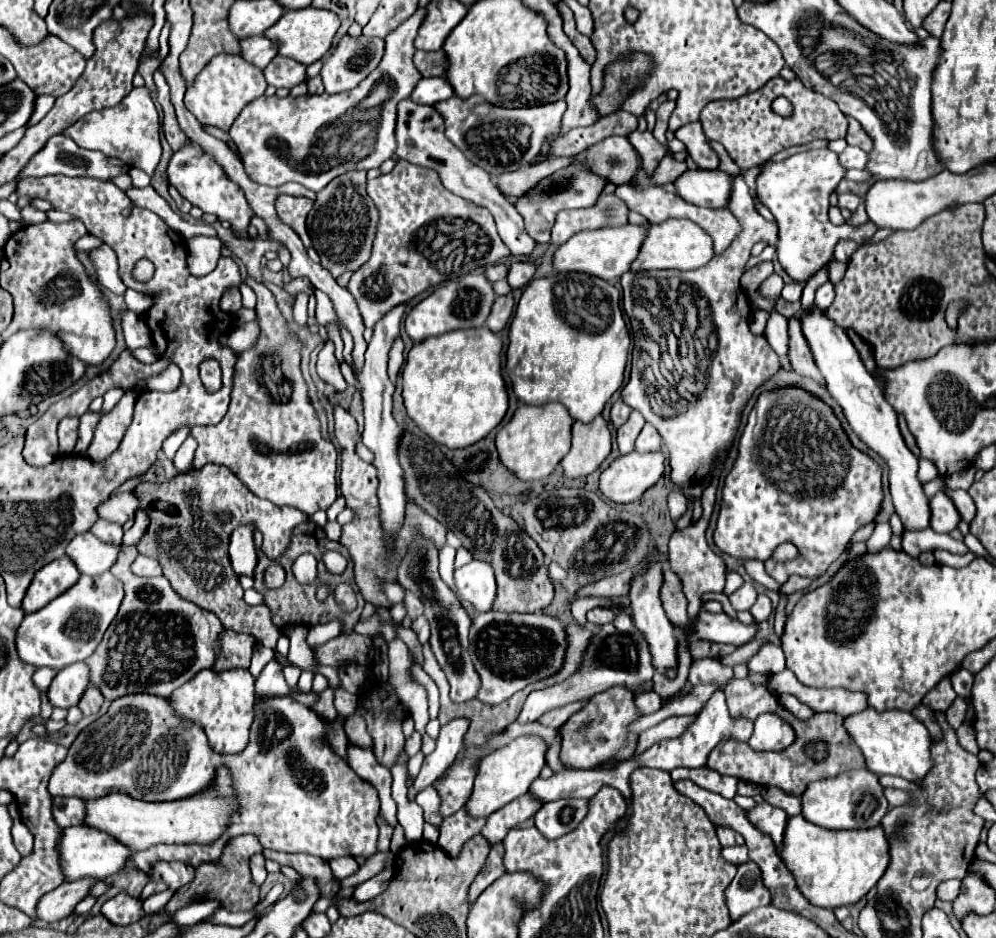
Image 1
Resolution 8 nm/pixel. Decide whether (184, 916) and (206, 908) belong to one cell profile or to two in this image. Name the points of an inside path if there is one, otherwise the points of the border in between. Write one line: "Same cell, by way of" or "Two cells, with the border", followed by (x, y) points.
Same cell, by way of (195, 913)

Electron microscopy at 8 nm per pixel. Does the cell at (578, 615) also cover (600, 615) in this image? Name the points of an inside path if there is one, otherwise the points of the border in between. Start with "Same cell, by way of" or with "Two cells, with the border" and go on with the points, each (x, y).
Two cells, with the border (588, 625), (586, 616), (591, 609), (594, 609), (598, 606), (612, 608)

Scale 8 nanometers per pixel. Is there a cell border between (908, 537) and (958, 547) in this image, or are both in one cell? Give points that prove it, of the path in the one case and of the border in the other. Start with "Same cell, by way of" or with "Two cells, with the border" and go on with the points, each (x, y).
Same cell, by way of (912, 536)

